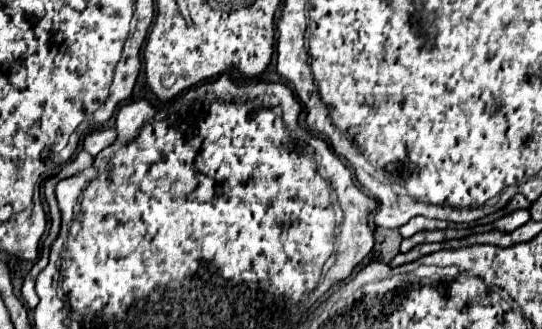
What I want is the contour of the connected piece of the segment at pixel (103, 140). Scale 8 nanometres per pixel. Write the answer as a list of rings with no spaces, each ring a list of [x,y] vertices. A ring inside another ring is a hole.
[[[95,128],[83,138],[83,150],[91,156],[97,156],[103,148],[107,148],[115,140],[115,128]]]

